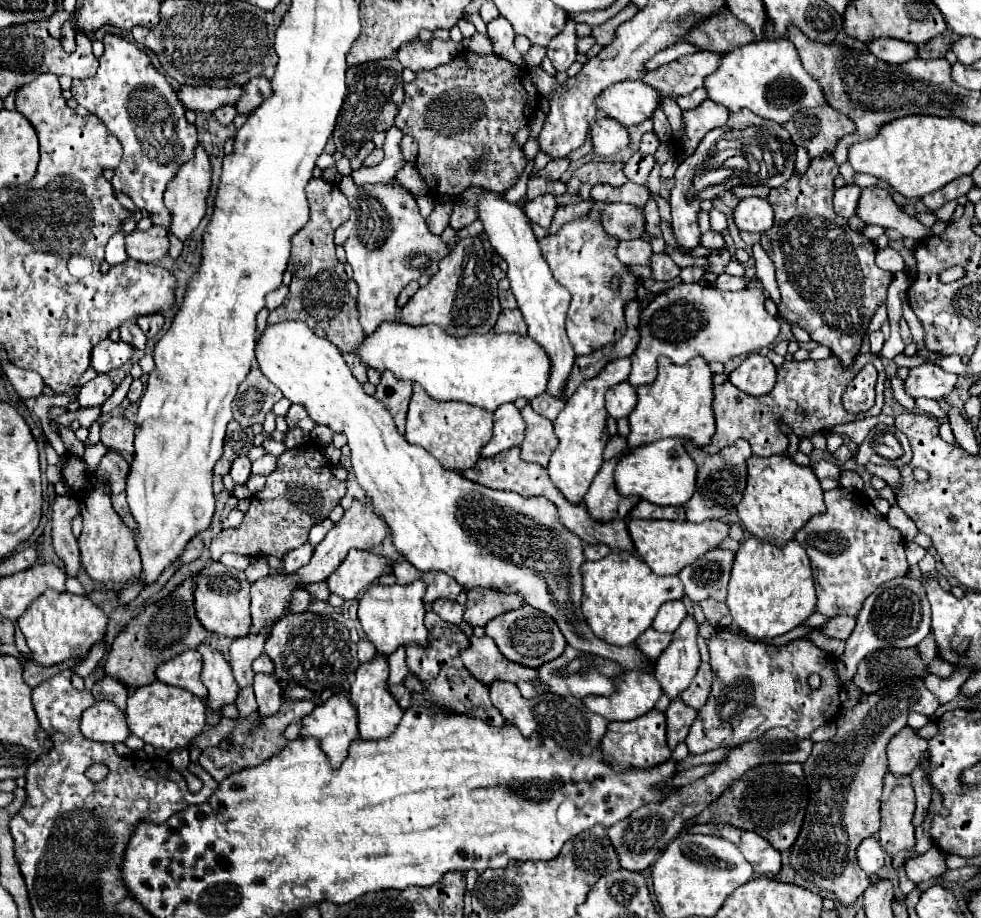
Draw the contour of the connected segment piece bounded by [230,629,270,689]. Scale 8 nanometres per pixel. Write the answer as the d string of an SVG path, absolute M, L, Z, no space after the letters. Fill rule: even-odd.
M260 631L258 635L248 635L242 639L236 639L230 645L230 667L234 673L234 679L238 687L252 687L254 681L254 671L252 671L252 661L262 655L268 631Z

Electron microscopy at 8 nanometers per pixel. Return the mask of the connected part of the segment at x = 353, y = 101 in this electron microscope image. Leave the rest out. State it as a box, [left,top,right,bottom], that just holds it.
[332,59,404,157]

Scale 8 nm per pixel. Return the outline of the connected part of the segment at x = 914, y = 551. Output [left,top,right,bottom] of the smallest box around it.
[906,541,926,565]

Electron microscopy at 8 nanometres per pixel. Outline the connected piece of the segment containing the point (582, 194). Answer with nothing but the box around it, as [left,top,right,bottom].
[556,163,624,205]

